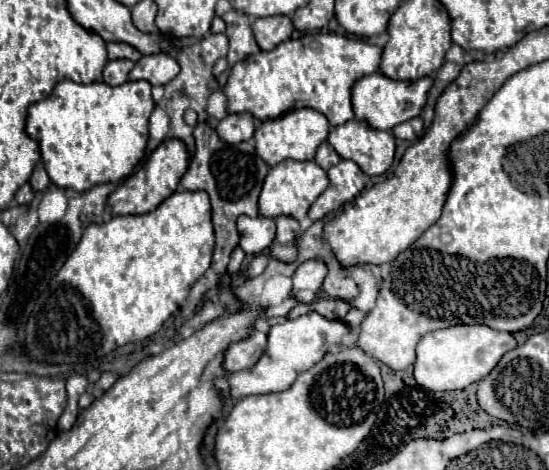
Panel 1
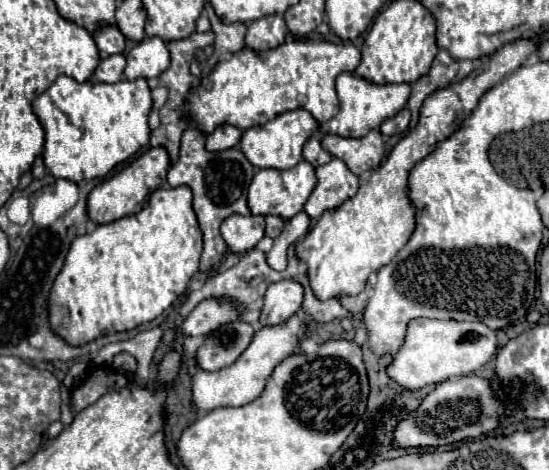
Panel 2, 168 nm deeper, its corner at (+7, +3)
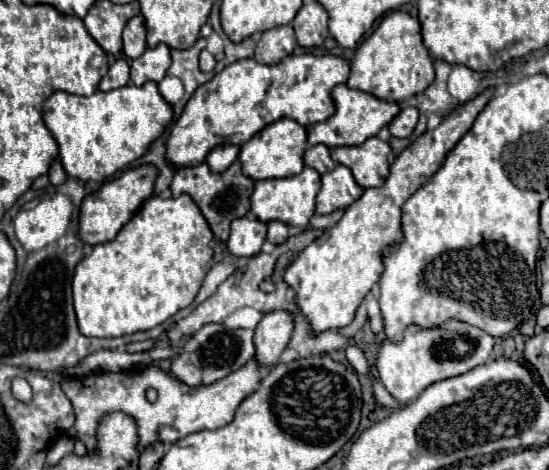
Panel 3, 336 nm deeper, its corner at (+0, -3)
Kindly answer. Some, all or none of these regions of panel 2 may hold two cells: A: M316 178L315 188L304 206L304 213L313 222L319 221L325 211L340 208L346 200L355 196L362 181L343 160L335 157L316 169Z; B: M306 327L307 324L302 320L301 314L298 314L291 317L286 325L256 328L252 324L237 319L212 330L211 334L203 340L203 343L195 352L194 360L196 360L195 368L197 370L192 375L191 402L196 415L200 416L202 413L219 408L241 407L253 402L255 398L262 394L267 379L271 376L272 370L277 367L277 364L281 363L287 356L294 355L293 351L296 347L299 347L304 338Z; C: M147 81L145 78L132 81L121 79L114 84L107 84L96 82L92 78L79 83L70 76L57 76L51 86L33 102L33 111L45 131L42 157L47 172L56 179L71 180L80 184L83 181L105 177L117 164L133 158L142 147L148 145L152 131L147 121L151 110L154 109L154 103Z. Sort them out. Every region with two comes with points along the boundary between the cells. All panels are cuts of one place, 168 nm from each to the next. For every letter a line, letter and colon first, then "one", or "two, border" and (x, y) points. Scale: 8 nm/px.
A: one
B: two, border (256, 328), (244, 350), (229, 365), (225, 365), (215, 371), (197, 369)
C: one

